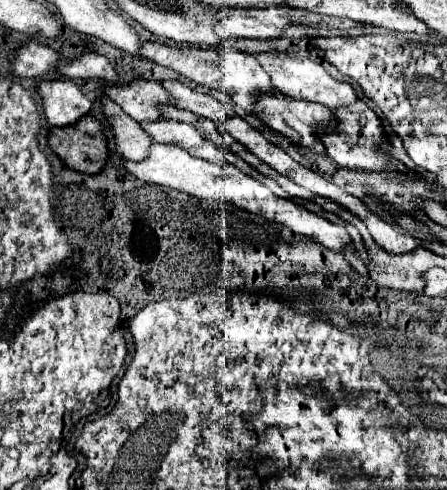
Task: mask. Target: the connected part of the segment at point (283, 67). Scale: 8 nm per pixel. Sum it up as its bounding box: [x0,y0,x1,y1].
[254,53,358,107]

